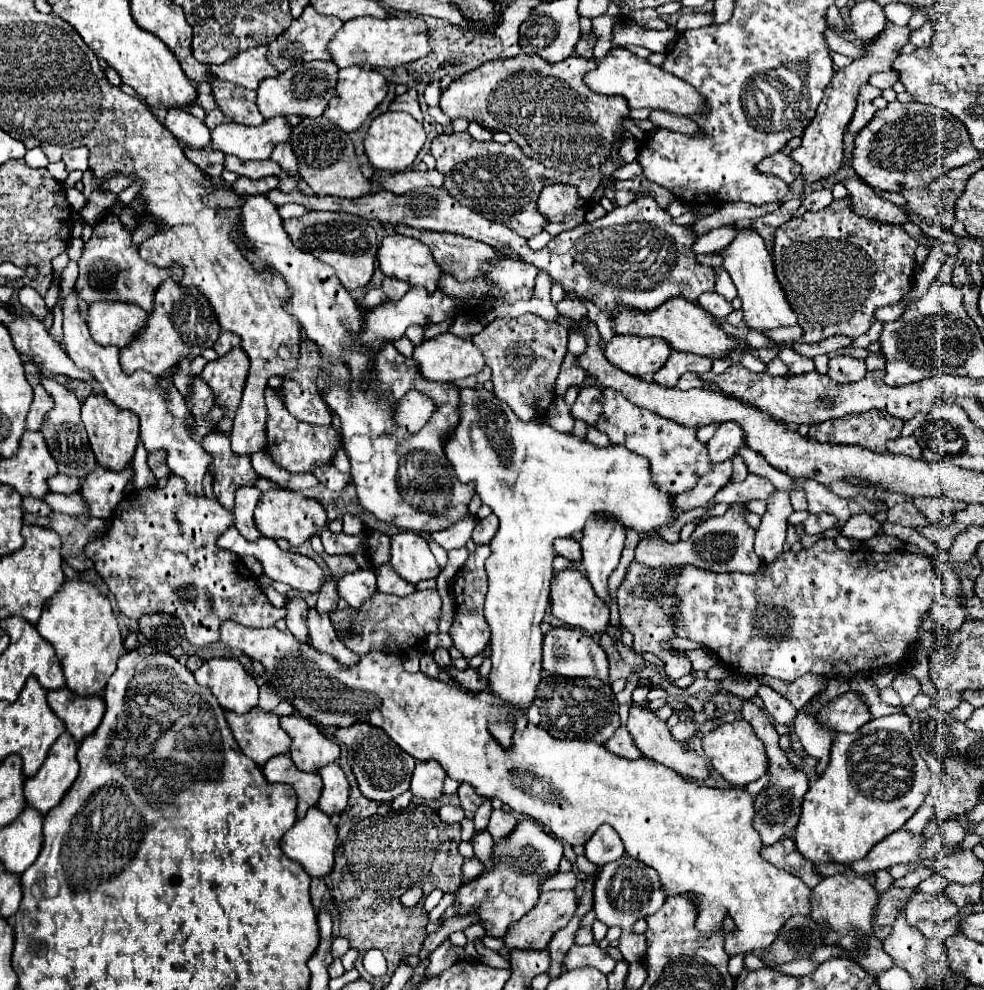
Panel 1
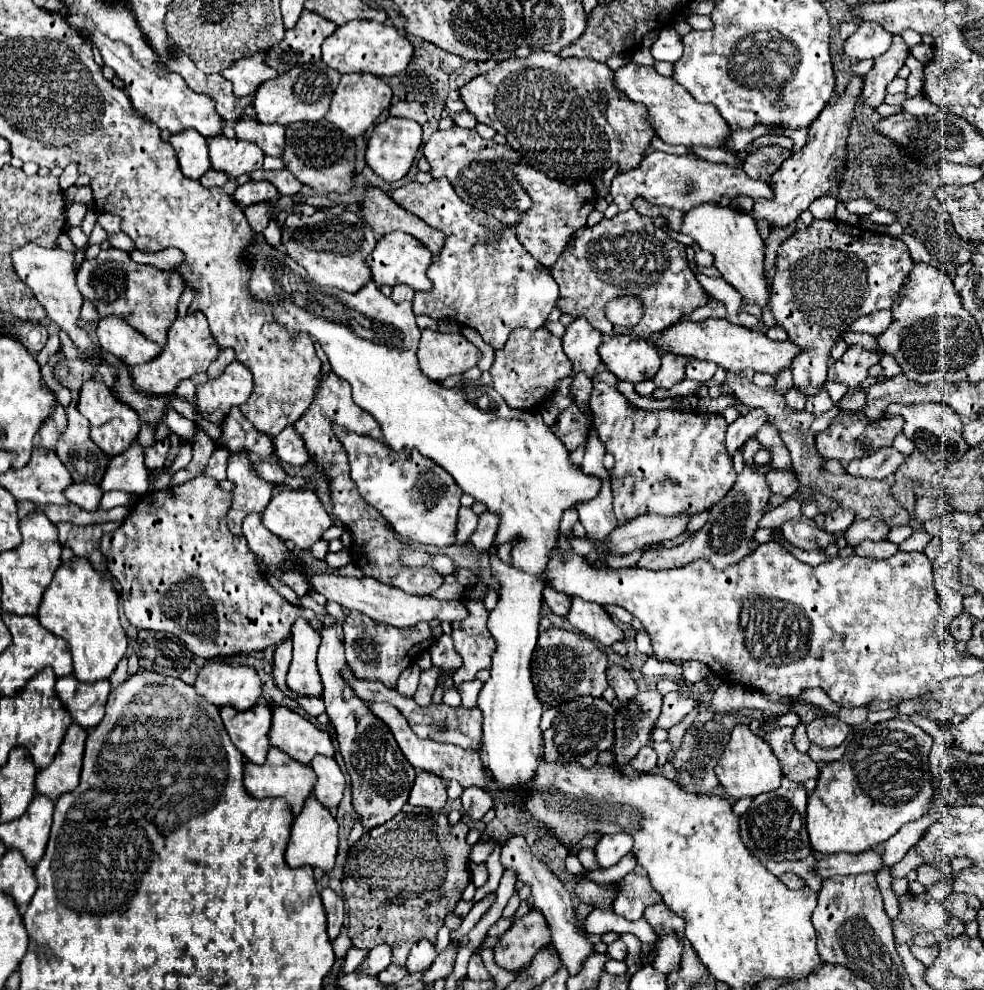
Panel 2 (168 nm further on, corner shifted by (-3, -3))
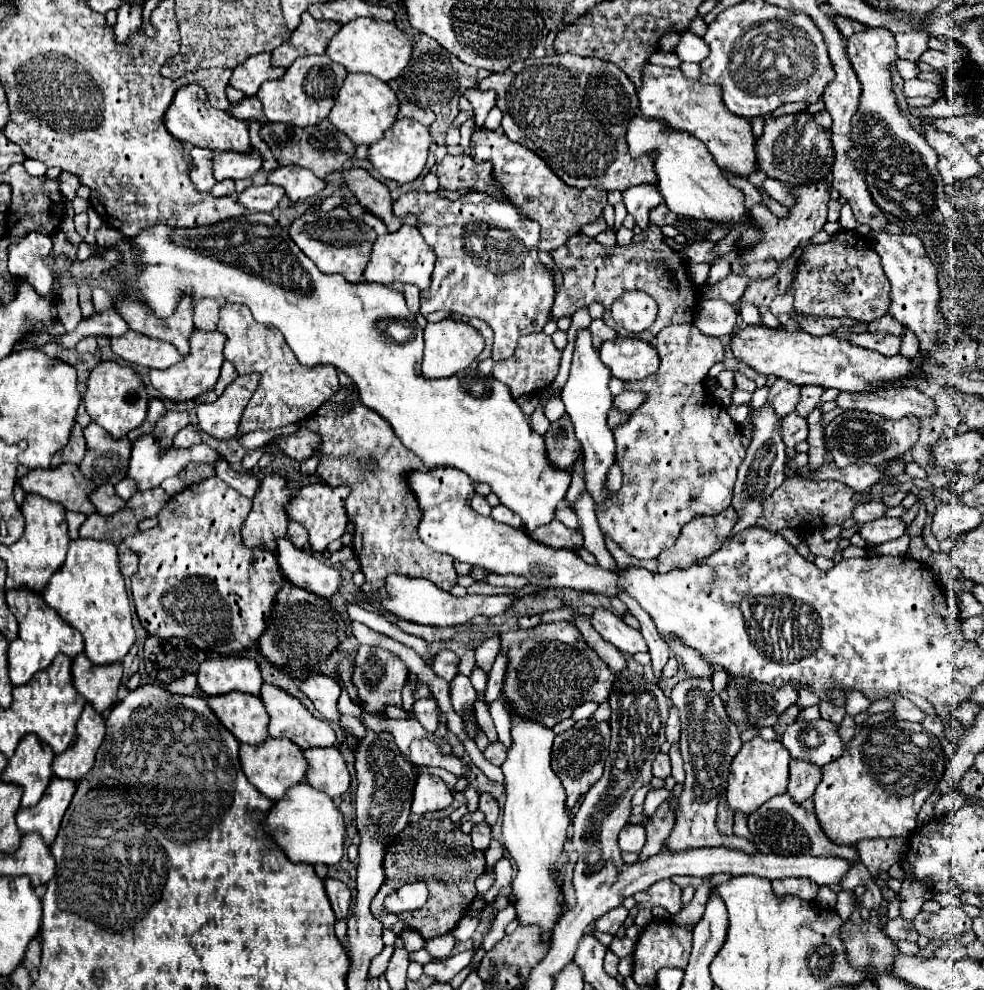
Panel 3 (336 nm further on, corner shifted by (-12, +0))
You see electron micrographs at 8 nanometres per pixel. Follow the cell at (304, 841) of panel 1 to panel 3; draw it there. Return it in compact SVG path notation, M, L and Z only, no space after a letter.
M307 783L291 787L291 791L287 791L287 799L279 799L273 803L269 815L263 817L263 829L267 835L273 835L277 847L295 863L305 861L311 865L337 865L343 857L343 815L329 795L325 795L323 791L315 791Z

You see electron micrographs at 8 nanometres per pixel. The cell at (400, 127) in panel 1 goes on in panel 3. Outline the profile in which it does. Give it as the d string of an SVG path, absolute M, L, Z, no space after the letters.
M397 119L393 127L385 131L385 137L369 147L367 159L385 179L391 179L397 183L409 183L421 175L427 161L429 145L431 145L431 135L427 127L423 127L413 119Z

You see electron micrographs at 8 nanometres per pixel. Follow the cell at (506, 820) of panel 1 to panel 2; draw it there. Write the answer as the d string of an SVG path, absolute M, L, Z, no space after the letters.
M520 834L510 836L500 846L500 862L502 862L504 870L512 870L522 884L528 884L532 888L534 908L538 908L544 914L544 918L546 918L546 922L550 926L550 932L552 932L554 948L558 950L564 966L568 968L568 972L570 974L578 974L580 972L580 966L582 966L582 960L594 952L594 946L586 940L586 936L578 934L578 930L576 930L574 906L570 902L570 894L566 892L564 884L544 864L540 864L540 860L536 858L534 850L526 844L524 836L520 836Z

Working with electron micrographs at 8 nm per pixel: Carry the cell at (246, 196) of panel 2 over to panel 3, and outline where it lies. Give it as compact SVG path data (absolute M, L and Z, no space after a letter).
M251 185L247 187L241 195L239 195L239 203L247 209L247 211L267 211L271 213L277 203L283 199L285 191L277 185Z

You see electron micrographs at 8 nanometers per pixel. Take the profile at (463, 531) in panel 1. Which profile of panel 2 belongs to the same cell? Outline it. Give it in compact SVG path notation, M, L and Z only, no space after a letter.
M460 508L460 514L458 514L458 534L456 534L454 546L466 548L476 526L478 526L478 516L472 512L472 508Z

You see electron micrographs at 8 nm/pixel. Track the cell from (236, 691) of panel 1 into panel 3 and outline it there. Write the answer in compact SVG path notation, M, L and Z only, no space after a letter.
M219 657L199 665L197 671L199 689L209 695L225 695L229 691L241 691L259 695L263 685L259 665L247 657Z

